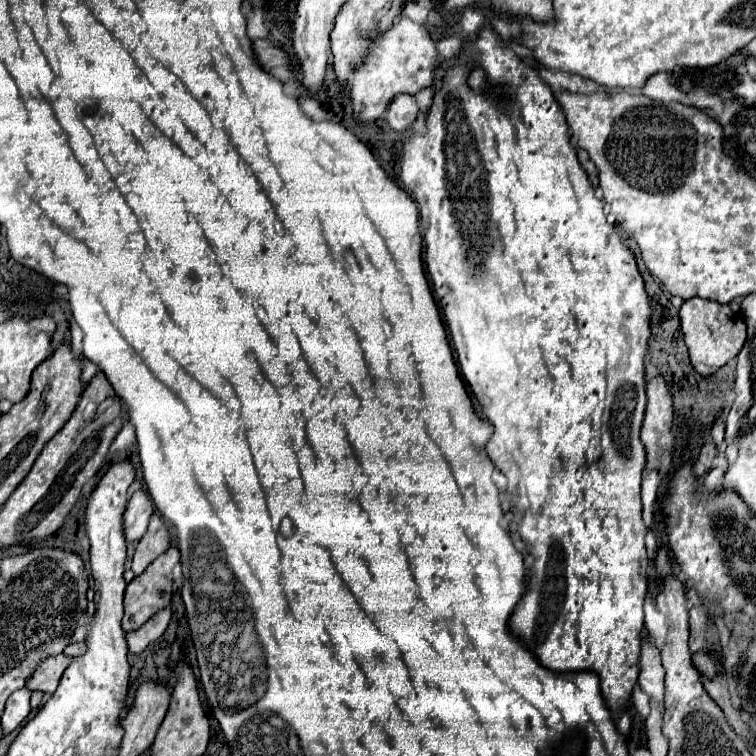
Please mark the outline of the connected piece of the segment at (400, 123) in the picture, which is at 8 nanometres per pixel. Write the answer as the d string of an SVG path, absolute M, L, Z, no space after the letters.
M398 96L392 100L388 112L386 112L386 122L396 130L396 132L404 132L410 128L410 124L416 120L418 116L418 104L414 100L414 96Z

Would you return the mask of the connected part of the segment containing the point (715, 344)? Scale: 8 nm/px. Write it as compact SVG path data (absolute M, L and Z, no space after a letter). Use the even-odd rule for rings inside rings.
M686 300L680 308L680 328L690 352L690 362L702 376L714 374L720 366L732 360L746 340L746 324L742 314L734 314L730 306L716 304L712 300Z

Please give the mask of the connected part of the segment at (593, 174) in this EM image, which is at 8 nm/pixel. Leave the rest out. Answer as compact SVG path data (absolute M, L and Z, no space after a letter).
M578 150L578 158L580 158L580 164L584 166L584 170L588 172L588 178L592 182L592 186L598 188L598 170L596 170L596 166L588 160L588 154L584 150Z

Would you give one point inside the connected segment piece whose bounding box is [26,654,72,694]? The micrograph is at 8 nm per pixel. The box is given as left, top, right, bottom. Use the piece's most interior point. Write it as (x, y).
(45, 679)

